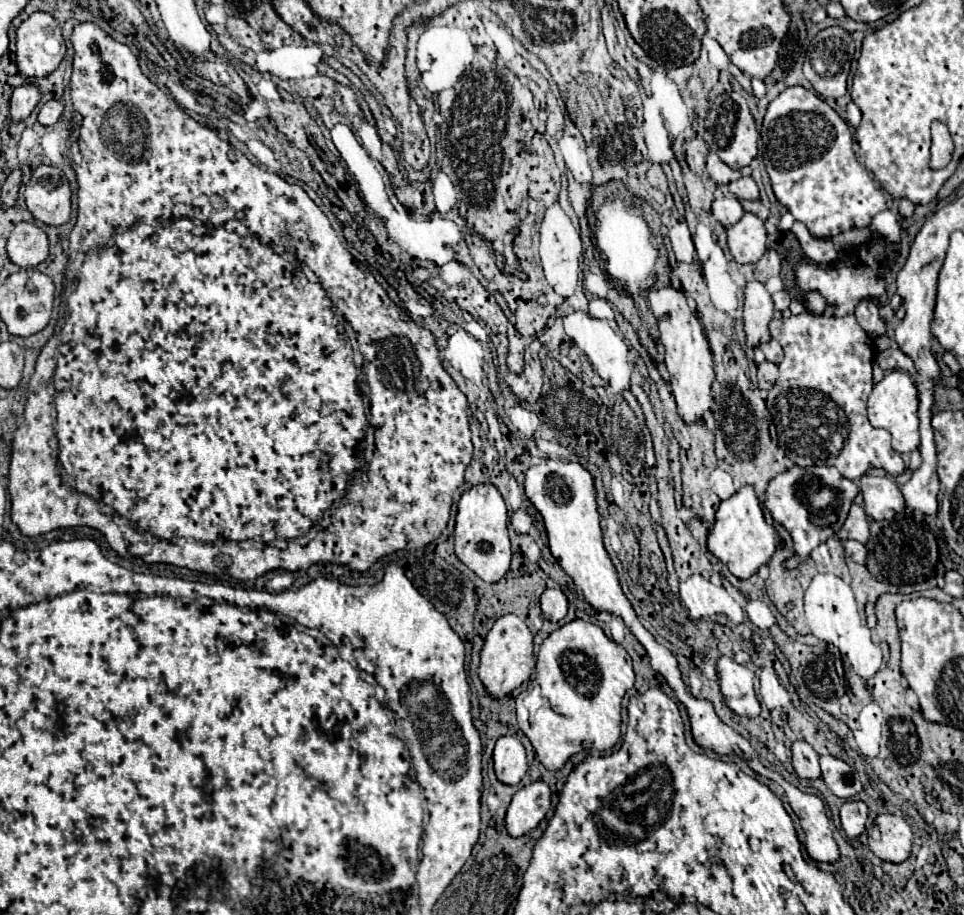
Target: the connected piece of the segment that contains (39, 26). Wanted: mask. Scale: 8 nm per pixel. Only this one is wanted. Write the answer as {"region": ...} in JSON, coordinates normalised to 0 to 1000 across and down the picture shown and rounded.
{"region":[[[33,14],[17,32],[17,71],[21,80],[46,84],[64,69],[66,58],[64,32],[52,14]]]}

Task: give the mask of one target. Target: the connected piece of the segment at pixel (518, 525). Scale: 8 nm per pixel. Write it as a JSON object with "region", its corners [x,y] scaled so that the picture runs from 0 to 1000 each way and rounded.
{"region":[[[541,556],[531,563],[531,576],[533,576],[535,583],[548,583],[550,576],[552,576],[552,572],[554,572],[552,565],[546,558],[541,558]]]}

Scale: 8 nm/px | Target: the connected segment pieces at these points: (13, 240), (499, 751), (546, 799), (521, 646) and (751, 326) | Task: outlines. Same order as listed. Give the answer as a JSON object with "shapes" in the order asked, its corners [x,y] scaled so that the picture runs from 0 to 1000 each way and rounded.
{"shapes":[[[[19,244],[8,259],[6,274],[19,292],[37,292],[50,281],[50,259],[37,244]]],[[[519,805],[512,816],[512,843],[525,858],[537,858],[548,843],[546,821],[539,808]]],[[[554,854],[544,858],[533,871],[525,889],[525,906],[531,915],[541,915],[558,904],[573,880],[573,864],[568,856]]],[[[523,672],[519,674],[512,685],[506,690],[502,707],[500,707],[500,718],[498,718],[498,742],[506,757],[510,762],[523,762],[537,753],[544,744],[550,742],[552,733],[556,727],[554,709],[552,709],[552,692],[548,690],[546,681],[535,674],[535,672]]],[[[778,307],[772,314],[771,354],[774,362],[774,377],[784,379],[799,370],[797,353],[803,342],[799,320],[788,307]]]]}

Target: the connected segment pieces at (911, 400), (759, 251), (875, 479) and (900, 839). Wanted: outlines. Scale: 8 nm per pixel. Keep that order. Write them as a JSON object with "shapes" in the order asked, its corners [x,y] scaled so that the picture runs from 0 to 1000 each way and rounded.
{"shapes":[[[[925,405],[909,419],[907,427],[900,434],[900,456],[907,467],[915,467],[925,475],[925,489],[932,495],[946,495],[954,486],[952,473],[952,427],[948,414],[942,408]]],[[[774,233],[755,250],[755,270],[763,287],[782,287],[795,277],[795,246],[782,233]]],[[[896,519],[892,523],[892,537],[896,541],[896,558],[900,567],[923,567],[940,556],[934,532],[923,521]]],[[[925,889],[911,891],[905,906],[900,908],[902,930],[921,943],[936,943],[946,930],[946,906],[940,895]]]]}

